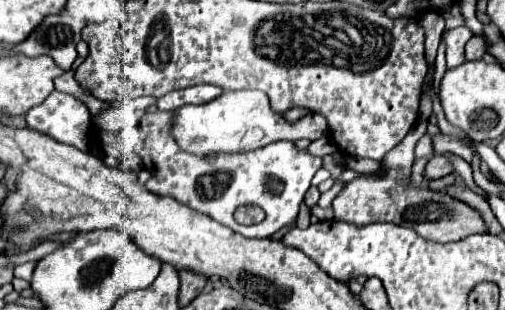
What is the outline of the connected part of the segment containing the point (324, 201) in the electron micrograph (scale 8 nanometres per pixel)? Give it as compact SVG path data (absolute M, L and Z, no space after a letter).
M336 180L336 182L334 182L334 186L332 186L328 192L324 192L324 194L320 196L318 206L320 206L320 208L330 208L330 206L332 206L332 200L338 196L338 192L340 192L344 186L346 186L346 182Z

